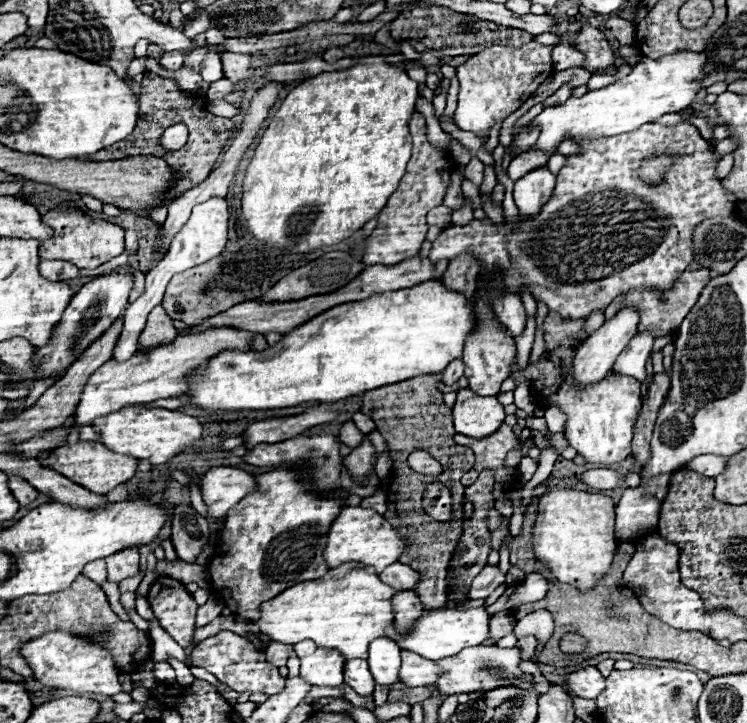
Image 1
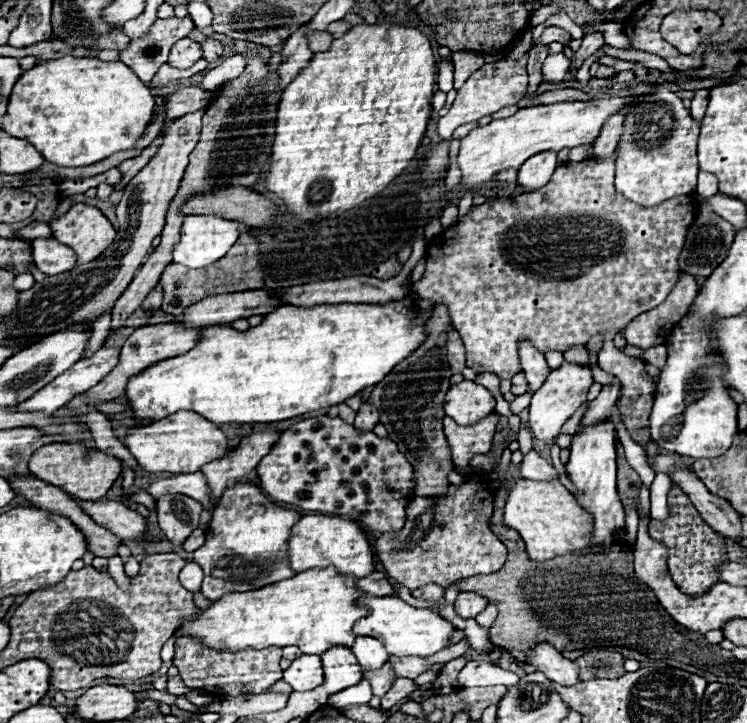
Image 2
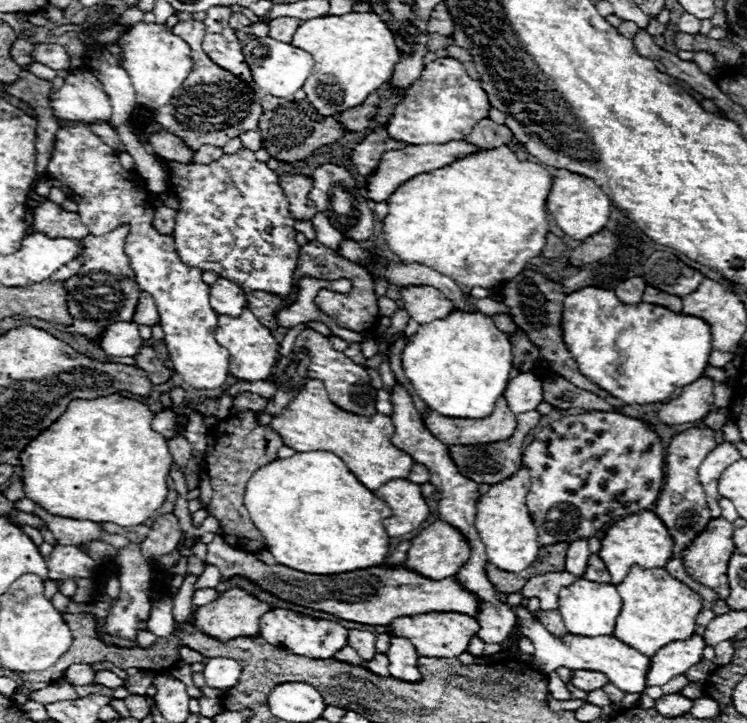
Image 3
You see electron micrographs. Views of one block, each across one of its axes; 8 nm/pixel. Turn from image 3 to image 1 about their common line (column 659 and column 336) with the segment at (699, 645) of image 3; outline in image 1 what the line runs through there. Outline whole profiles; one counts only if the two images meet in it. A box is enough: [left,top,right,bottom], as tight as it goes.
[294,642,344,686]

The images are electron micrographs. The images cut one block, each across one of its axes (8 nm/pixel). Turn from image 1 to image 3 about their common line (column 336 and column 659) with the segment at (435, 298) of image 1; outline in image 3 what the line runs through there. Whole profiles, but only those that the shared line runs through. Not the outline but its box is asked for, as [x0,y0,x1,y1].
[562,288,712,404]

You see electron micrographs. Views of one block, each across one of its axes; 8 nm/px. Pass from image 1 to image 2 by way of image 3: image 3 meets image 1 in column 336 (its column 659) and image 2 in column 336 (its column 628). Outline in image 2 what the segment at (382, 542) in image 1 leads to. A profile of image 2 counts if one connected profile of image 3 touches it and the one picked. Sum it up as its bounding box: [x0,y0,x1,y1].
[288,516,374,578]

